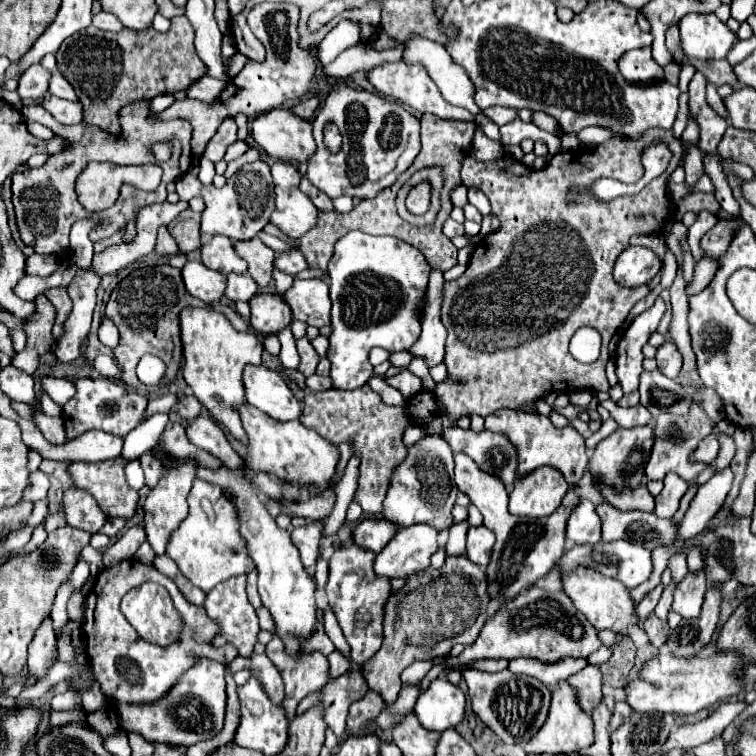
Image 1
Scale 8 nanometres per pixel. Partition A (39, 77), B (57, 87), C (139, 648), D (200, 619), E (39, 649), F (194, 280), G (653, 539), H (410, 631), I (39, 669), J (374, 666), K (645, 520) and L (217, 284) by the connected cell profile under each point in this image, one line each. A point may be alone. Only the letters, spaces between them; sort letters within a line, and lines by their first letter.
A
B
C D
E I
F L
G K
H J

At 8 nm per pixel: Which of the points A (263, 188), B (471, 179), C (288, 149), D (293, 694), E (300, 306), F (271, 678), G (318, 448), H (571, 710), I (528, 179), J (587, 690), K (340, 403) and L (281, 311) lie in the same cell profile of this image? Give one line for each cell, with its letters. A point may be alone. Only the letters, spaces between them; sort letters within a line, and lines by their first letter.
A
B I
C
D
E
F
G
H
J
K
L

